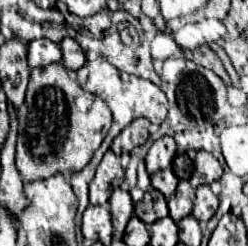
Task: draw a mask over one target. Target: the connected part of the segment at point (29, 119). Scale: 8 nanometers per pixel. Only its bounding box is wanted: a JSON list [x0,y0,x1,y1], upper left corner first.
[16,62,112,184]

